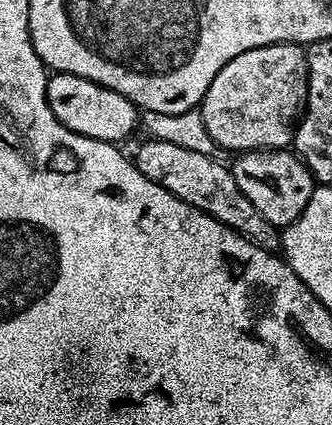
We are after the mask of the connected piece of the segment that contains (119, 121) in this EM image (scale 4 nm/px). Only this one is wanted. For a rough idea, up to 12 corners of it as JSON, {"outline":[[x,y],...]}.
{"outline":[[54,73],[57,122],[118,145],[141,124],[129,98],[77,74]]}

